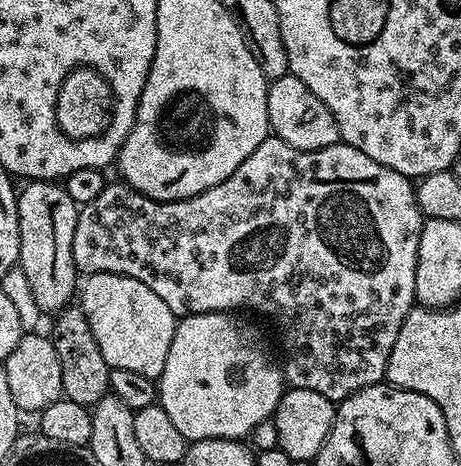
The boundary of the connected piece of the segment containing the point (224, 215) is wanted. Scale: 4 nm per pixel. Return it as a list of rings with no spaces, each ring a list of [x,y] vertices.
[[[270,134],[264,139],[262,146],[258,146],[258,150],[254,150],[254,154],[250,154],[250,158],[246,158],[246,162],[242,162],[242,166],[238,166],[238,170],[234,170],[234,174],[230,174],[230,178],[226,178],[226,182],[218,182],[218,186],[214,186],[202,194],[191,196],[185,200],[151,200],[149,196],[143,196],[138,190],[131,188],[129,184],[123,182],[115,183],[105,183],[102,194],[98,194],[98,198],[94,198],[94,202],[90,202],[80,208],[78,226],[74,226],[74,242],[72,243],[77,273],[89,277],[94,274],[109,272],[110,274],[125,276],[126,278],[134,278],[138,282],[150,286],[150,290],[154,290],[154,294],[158,294],[158,298],[162,298],[162,302],[166,302],[166,306],[170,306],[170,310],[177,318],[193,316],[194,314],[206,314],[207,312],[227,312],[232,314],[237,311],[235,308],[249,308],[250,311],[257,312],[260,316],[265,316],[276,327],[276,332],[280,335],[280,348],[284,351],[284,360],[282,356],[284,383],[288,388],[314,390],[314,394],[322,394],[322,398],[339,402],[345,400],[348,396],[353,396],[358,390],[362,390],[366,386],[381,383],[387,377],[390,350],[394,350],[394,342],[398,339],[398,330],[402,330],[402,322],[406,318],[406,314],[417,303],[414,278],[416,277],[416,267],[418,266],[418,238],[422,234],[422,226],[426,218],[418,210],[416,189],[409,177],[398,174],[398,170],[390,170],[390,166],[382,166],[382,162],[374,162],[374,158],[366,158],[366,154],[362,154],[362,150],[354,150],[354,146],[343,142],[334,146],[326,146],[322,150],[310,150],[307,152],[282,142],[275,134]]]

